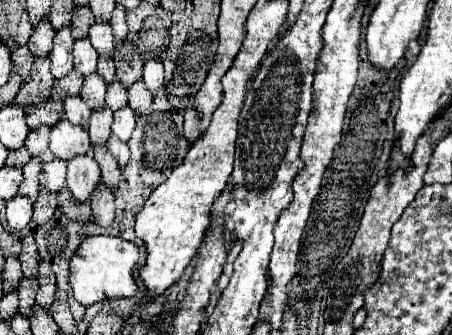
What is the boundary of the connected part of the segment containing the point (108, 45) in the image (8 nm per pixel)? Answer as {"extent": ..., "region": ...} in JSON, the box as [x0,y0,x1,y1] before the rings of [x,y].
{"extent":[89,23,113,55],"region":[[[93,23],[89,31],[89,41],[95,47],[97,55],[111,55],[113,53],[113,35],[109,23]]]}

